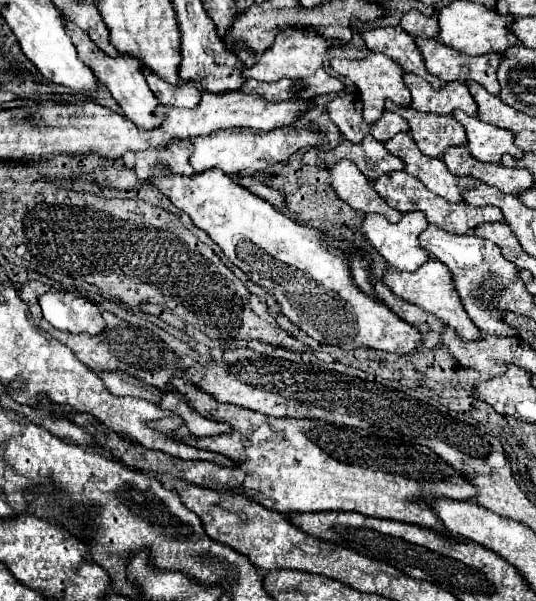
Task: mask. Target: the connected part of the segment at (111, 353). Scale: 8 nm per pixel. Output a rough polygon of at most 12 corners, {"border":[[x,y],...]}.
{"border":[[40,282],[22,284],[34,324],[98,372],[122,368],[174,392],[176,358],[152,330],[106,312],[98,336],[44,320]]}

